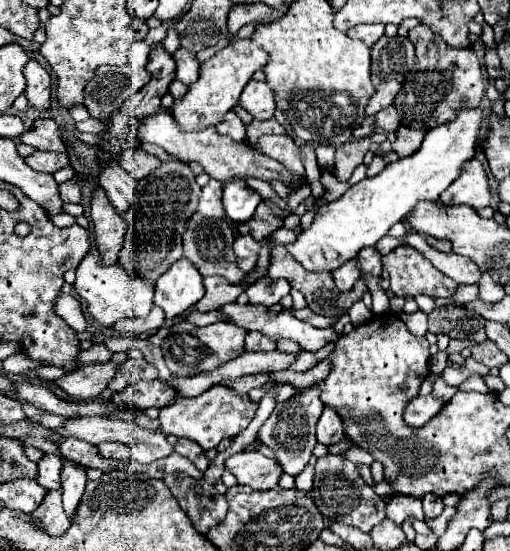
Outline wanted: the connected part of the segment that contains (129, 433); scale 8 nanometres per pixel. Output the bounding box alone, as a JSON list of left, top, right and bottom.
[58,416,174,464]

